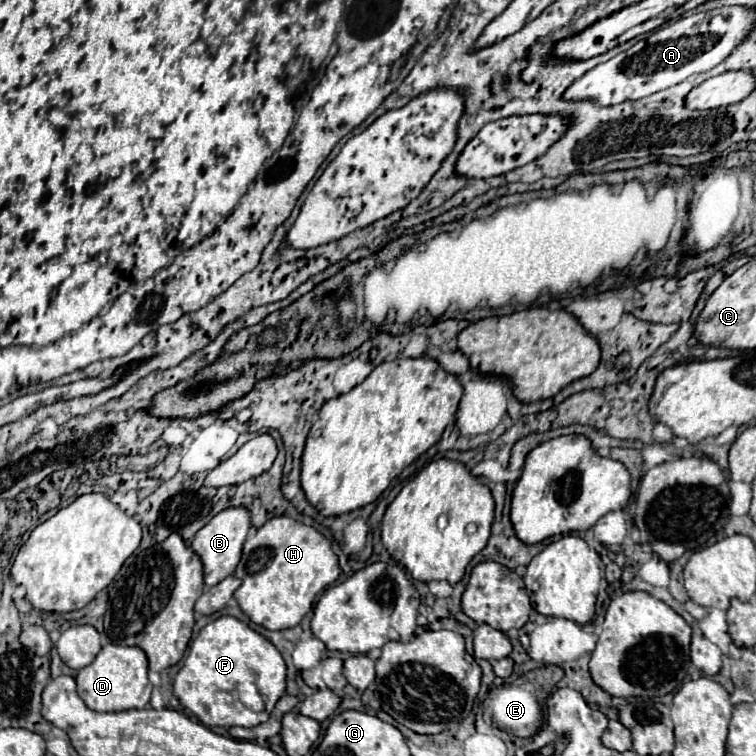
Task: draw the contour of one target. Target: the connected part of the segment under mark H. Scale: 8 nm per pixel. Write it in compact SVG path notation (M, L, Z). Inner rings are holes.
M273 517L245 541L243 559L235 571L243 583L235 591L235 599L253 623L269 631L283 631L301 623L311 611L315 595L335 583L339 573L339 561L329 539L291 517Z

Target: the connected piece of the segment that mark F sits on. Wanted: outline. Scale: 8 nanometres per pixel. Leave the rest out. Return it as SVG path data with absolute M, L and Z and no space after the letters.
M219 617L217 621L205 625L197 639L189 647L189 655L173 679L173 693L179 703L189 709L203 725L209 727L255 727L269 719L279 697L285 695L285 661L277 647L263 635L253 631L249 625L235 617Z

